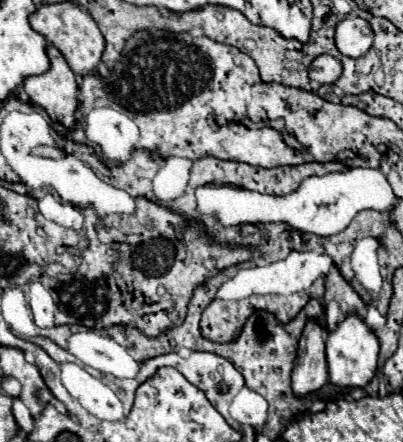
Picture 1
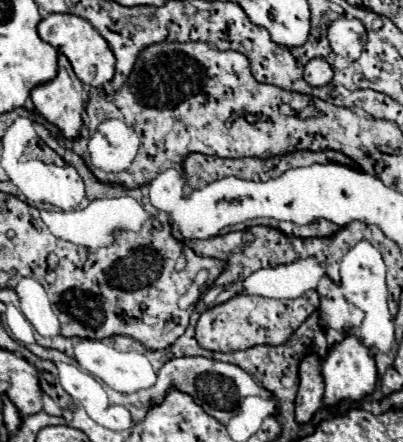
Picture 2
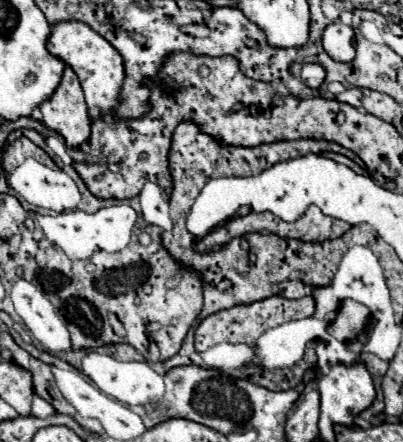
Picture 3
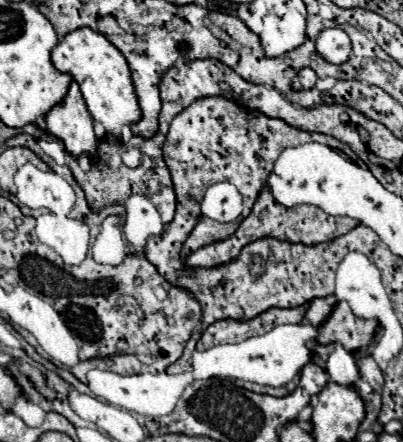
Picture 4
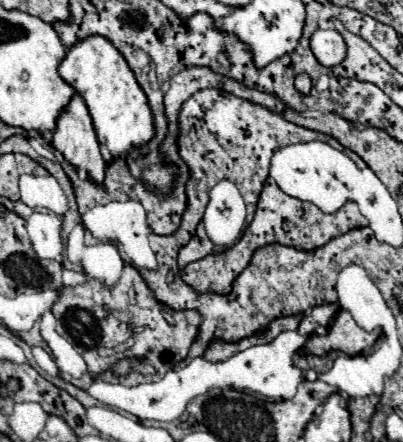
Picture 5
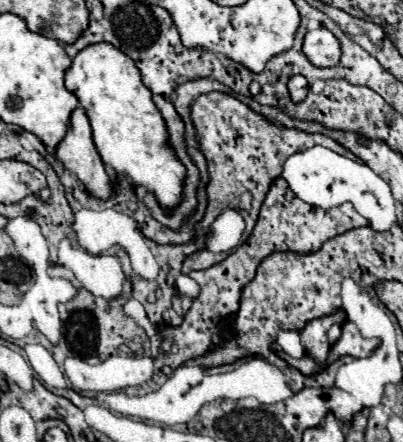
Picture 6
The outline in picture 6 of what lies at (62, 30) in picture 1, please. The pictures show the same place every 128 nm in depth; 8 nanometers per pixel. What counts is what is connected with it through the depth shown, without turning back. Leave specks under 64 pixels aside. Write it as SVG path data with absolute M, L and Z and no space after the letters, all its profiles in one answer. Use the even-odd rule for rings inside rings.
M112 44L86 46L66 72L66 88L78 98L90 120L102 162L118 176L126 176L132 186L142 184L170 214L182 200L186 166L178 160L174 148L168 146L166 122L152 102L152 92L142 84L136 64Z

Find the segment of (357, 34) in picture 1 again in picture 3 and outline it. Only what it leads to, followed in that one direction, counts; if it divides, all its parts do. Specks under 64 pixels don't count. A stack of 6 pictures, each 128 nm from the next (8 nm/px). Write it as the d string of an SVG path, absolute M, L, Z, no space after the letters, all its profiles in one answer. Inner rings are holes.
M330 24L322 34L322 46L326 54L336 62L350 62L354 58L354 30L346 24Z

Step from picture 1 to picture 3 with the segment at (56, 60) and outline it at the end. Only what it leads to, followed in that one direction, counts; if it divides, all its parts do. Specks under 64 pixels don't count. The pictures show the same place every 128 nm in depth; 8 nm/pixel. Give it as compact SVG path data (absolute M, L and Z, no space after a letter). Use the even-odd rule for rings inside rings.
M72 68L64 70L60 86L50 100L40 104L40 112L44 116L42 122L50 130L62 134L68 148L80 148L80 144L90 138L92 120L86 112L84 92Z

